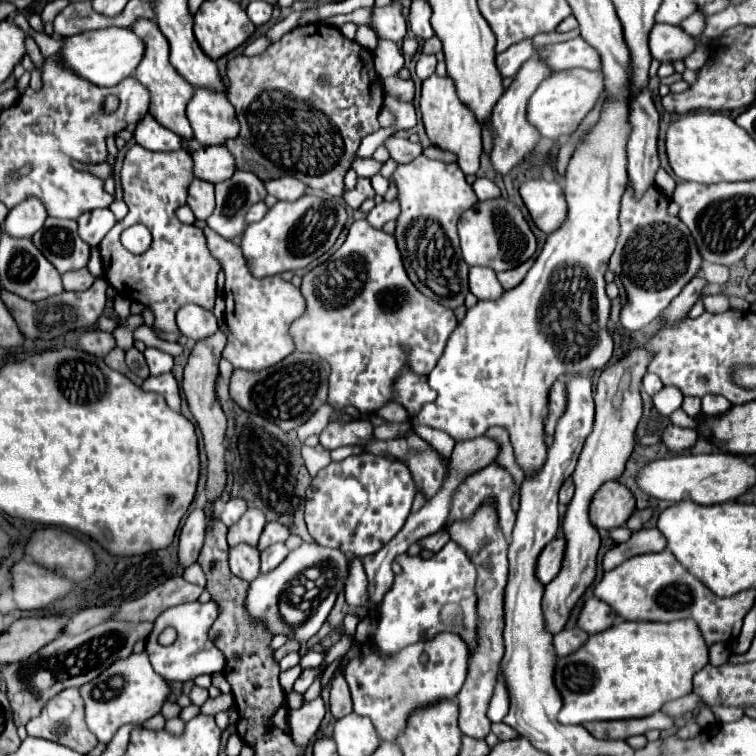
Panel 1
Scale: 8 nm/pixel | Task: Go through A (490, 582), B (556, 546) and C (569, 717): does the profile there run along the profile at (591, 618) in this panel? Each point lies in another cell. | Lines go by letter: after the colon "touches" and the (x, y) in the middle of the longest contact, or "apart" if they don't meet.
A: apart
B: apart
C: touches (605, 629)

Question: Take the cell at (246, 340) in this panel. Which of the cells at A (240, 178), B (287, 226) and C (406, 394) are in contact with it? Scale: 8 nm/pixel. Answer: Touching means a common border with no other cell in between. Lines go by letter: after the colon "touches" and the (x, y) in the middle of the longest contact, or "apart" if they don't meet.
A: touches (218, 233)
B: touches (250, 270)
C: apart

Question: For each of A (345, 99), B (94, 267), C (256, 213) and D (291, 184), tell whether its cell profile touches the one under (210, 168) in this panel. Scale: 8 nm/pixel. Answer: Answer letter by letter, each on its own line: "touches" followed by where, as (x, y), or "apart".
A: touches (233, 156)
B: apart
C: apart
D: apart

